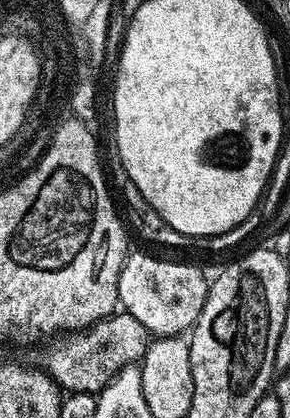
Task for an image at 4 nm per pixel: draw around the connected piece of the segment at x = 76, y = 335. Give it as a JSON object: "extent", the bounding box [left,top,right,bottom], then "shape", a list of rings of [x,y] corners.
{"extent":[45,311,152,394],"shape":[[[125,311],[115,312],[97,321],[89,329],[75,331],[62,341],[50,353],[45,368],[54,379],[54,384],[61,387],[67,394],[101,393],[103,387],[124,367],[138,365],[146,354],[146,347],[152,340],[146,328],[132,319]]]}

